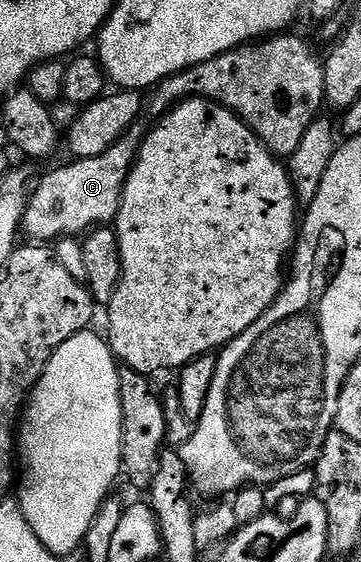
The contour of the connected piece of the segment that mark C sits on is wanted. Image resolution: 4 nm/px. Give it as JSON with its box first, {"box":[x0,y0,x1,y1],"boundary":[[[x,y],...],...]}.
{"box":[24,34,325,242],"boundary":[[[277,34],[272,38],[262,39],[256,46],[233,48],[222,56],[199,62],[185,72],[177,72],[166,80],[160,80],[142,103],[141,114],[136,122],[106,152],[86,160],[74,159],[73,164],[65,164],[62,168],[47,173],[38,184],[36,181],[29,205],[25,207],[24,235],[29,235],[28,239],[33,242],[56,242],[62,238],[81,238],[94,228],[112,225],[119,214],[125,183],[143,146],[145,135],[182,100],[200,98],[221,104],[235,113],[263,141],[268,152],[278,158],[295,154],[299,142],[303,142],[303,134],[307,134],[307,126],[318,119],[320,112],[317,111],[325,104],[325,66],[322,57],[313,53],[313,48],[307,41],[289,35]]]}

